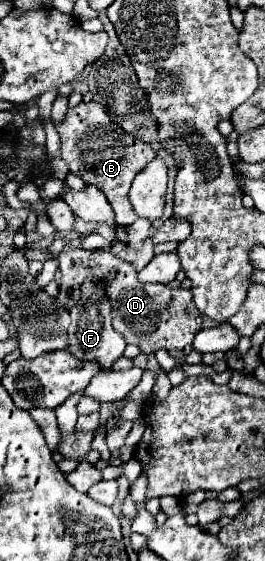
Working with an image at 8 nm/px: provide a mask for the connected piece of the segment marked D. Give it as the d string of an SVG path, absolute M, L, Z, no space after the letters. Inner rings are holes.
M63 247L59 253L59 269L63 273L63 283L57 295L61 307L71 309L79 301L81 285L85 279L93 277L93 281L107 281L107 297L113 305L113 327L123 335L127 343L141 345L147 343L147 349L177 349L181 353L189 353L193 347L195 335L201 331L201 313L193 307L193 295L189 289L173 289L157 283L141 283L137 279L137 271L131 263L115 257L109 251L85 251L81 247Z

